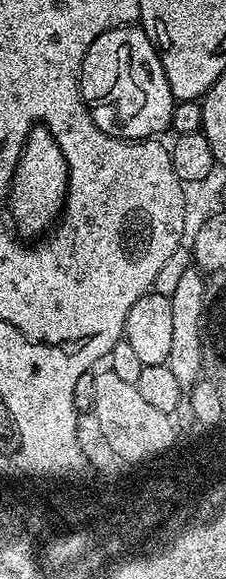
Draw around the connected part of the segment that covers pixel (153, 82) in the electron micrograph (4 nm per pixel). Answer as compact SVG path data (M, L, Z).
M140 26L116 27L95 37L81 66L81 96L95 125L112 139L144 141L164 136L164 131L168 132L171 128L171 113L175 102L171 85L167 81L157 47L145 36Z

